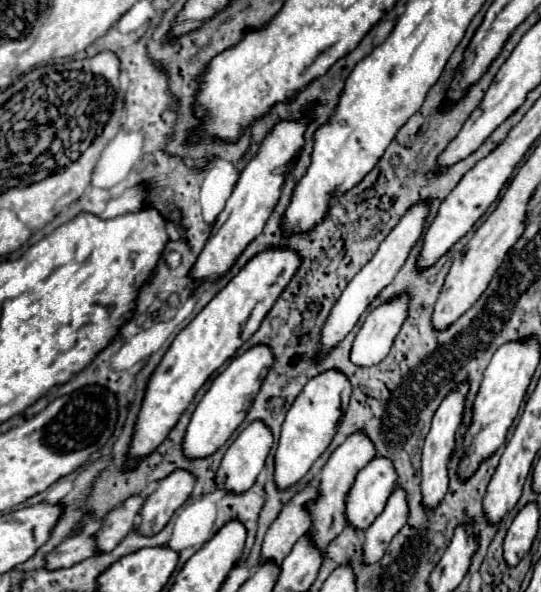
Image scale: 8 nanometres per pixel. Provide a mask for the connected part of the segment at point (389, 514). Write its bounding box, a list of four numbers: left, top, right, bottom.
[364,488,408,562]

